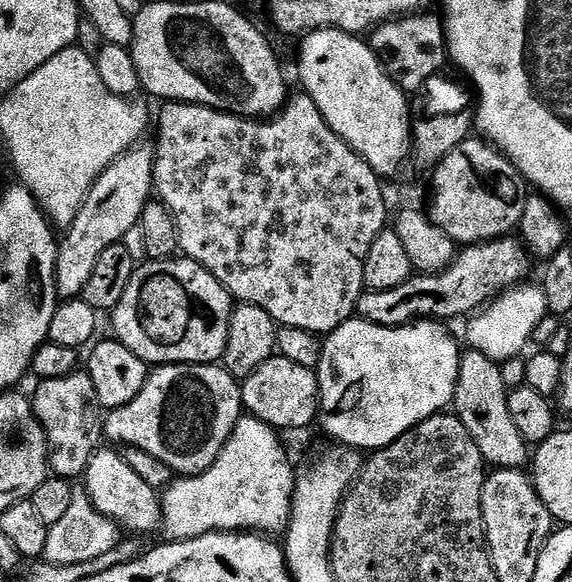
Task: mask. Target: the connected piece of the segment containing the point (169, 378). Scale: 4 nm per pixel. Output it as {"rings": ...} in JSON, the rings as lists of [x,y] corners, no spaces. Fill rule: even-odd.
{"rings":[[[164,364],[155,367],[153,371],[146,377],[146,385],[144,390],[140,390],[140,394],[136,394],[136,398],[132,398],[132,402],[128,402],[124,406],[113,409],[105,417],[104,420],[104,436],[107,441],[115,440],[115,445],[129,446],[131,448],[139,448],[148,454],[152,454],[152,458],[156,458],[160,462],[164,462],[164,466],[168,466],[175,474],[197,474],[206,471],[216,462],[216,458],[222,453],[222,447],[230,441],[232,430],[236,426],[236,422],[244,415],[242,406],[242,390],[239,381],[231,372],[226,371],[225,367],[213,364]]]}

